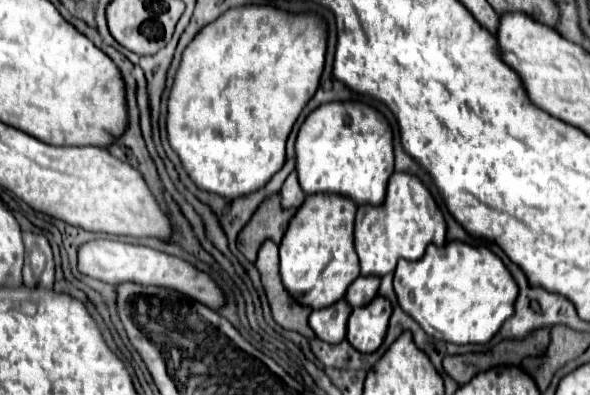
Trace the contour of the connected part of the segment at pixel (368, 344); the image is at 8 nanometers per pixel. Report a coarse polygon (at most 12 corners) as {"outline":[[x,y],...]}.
{"outline":[[387,298],[353,308],[347,340],[363,354],[375,352],[391,316]]}

